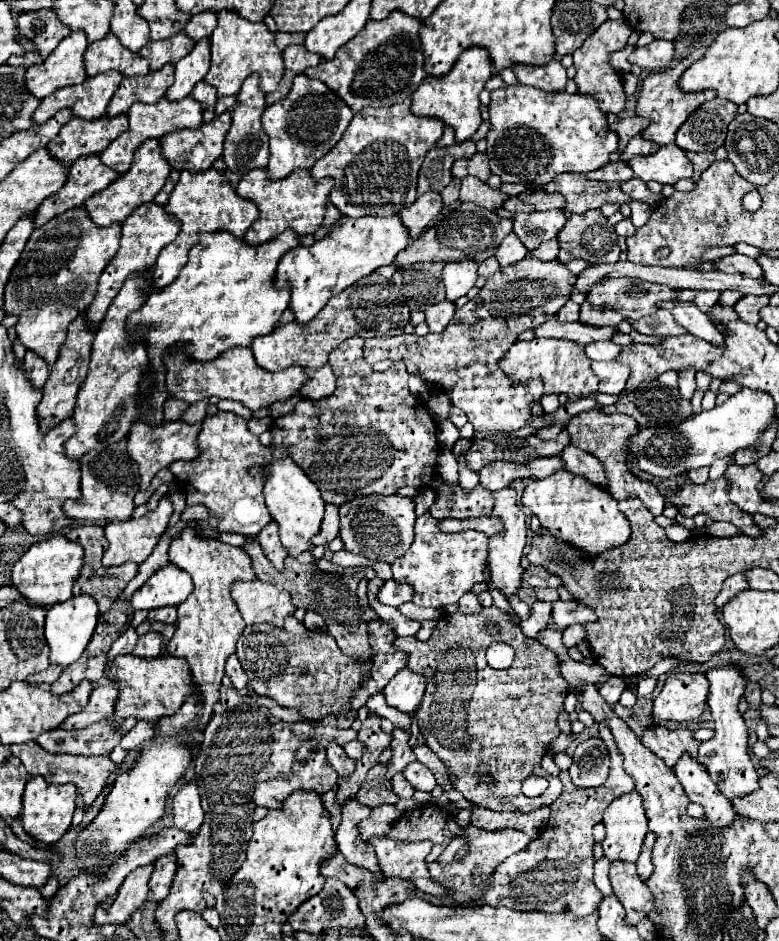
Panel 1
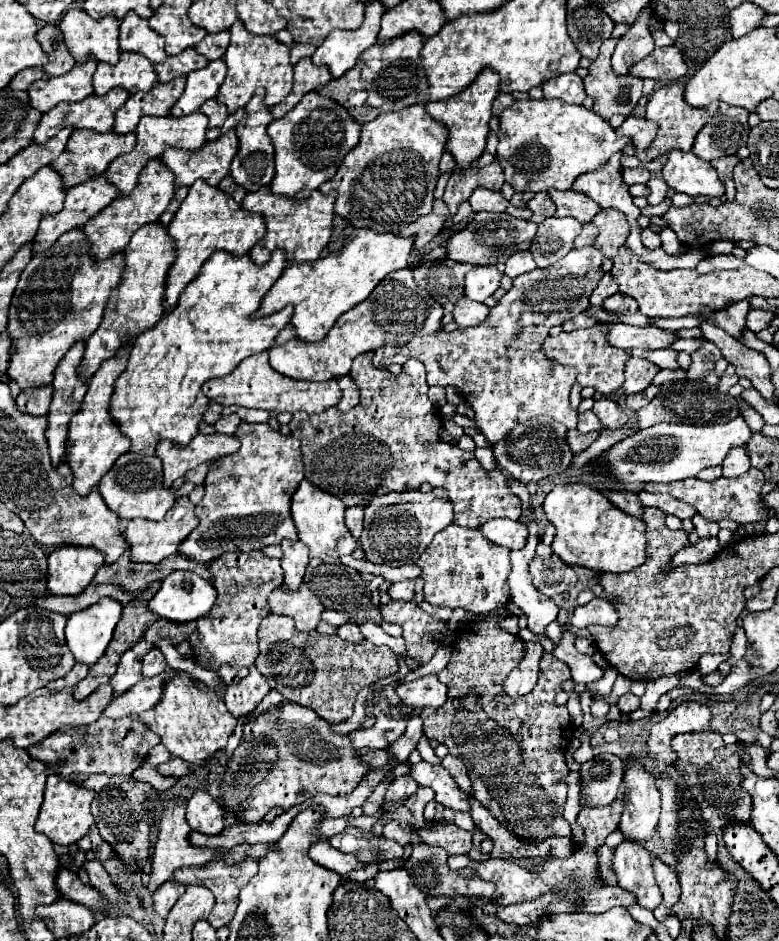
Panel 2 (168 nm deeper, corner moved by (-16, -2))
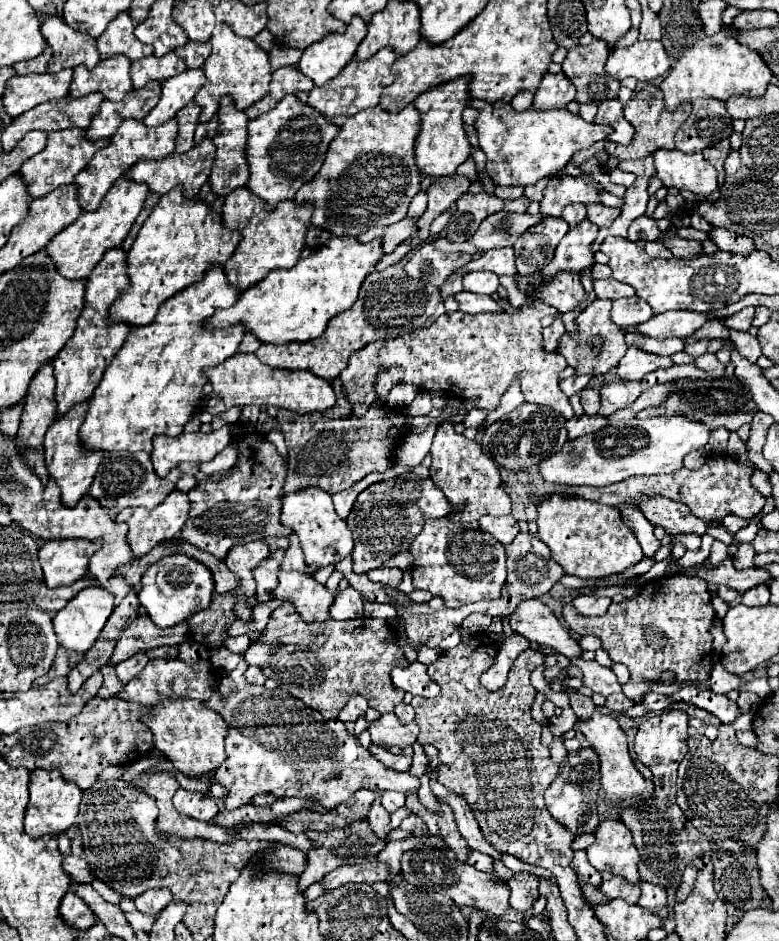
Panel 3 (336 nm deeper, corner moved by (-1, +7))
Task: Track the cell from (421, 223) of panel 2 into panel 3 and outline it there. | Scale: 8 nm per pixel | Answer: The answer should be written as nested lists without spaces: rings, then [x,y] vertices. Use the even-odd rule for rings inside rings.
[[[405,218],[405,220],[401,220],[397,224],[391,224],[391,226],[385,226],[385,228],[369,228],[357,240],[369,242],[373,238],[379,238],[381,244],[383,244],[383,254],[391,254],[403,240],[407,240],[407,236],[411,234],[413,226],[415,226],[415,220]]]

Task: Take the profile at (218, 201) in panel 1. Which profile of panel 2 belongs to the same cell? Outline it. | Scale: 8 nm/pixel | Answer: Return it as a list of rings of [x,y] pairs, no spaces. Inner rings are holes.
[[[194,181],[180,209],[170,221],[168,233],[176,241],[178,257],[168,271],[166,293],[162,303],[166,311],[172,311],[172,307],[176,307],[178,295],[198,275],[202,263],[214,251],[224,249],[224,251],[230,251],[232,255],[246,255],[266,235],[266,225],[264,225],[264,219],[258,217],[258,213],[250,213],[242,209],[240,203],[236,203],[234,197],[224,193],[220,187],[212,187],[206,181]]]

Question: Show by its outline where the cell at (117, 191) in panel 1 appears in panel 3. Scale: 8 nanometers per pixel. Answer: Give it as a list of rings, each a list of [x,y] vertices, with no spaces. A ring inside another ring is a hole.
[[[125,176],[119,178],[111,190],[105,194],[105,200],[95,212],[83,212],[71,226],[67,226],[63,232],[59,232],[45,250],[49,252],[51,260],[55,262],[55,268],[65,278],[89,278],[91,270],[101,262],[103,254],[115,246],[121,246],[125,236],[129,234],[135,218],[139,216],[143,202],[147,196],[145,184],[135,184],[127,180]]]

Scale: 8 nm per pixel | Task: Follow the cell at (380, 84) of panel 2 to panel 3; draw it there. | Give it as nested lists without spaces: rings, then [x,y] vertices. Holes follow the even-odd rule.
[[[383,48],[381,52],[377,52],[371,60],[359,62],[359,60],[351,60],[337,78],[329,80],[329,84],[321,86],[321,88],[313,88],[309,94],[297,94],[297,98],[305,104],[309,104],[311,108],[315,108],[317,112],[321,112],[325,118],[329,118],[331,124],[343,126],[347,116],[353,116],[365,108],[377,106],[379,104],[379,96],[381,90],[385,86],[389,86],[393,82],[393,74],[391,74],[391,64],[395,62],[395,52],[389,48]]]

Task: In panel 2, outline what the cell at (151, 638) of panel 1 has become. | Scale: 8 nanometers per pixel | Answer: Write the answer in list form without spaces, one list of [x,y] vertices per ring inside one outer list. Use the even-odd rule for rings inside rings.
[[[154,647],[152,651],[146,653],[144,661],[142,661],[142,675],[144,677],[156,677],[160,673],[164,673],[166,669],[166,659],[162,655],[162,651],[158,647]]]

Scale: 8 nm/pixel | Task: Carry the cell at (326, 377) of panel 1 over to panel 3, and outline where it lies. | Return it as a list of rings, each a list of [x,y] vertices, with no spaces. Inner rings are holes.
[[[333,380],[331,384],[333,384],[335,392],[337,392],[337,404],[335,404],[333,408],[329,408],[329,410],[327,410],[323,416],[327,416],[327,418],[345,418],[345,416],[349,416],[349,414],[351,414],[351,406],[349,406],[349,400],[343,396],[339,380]]]

